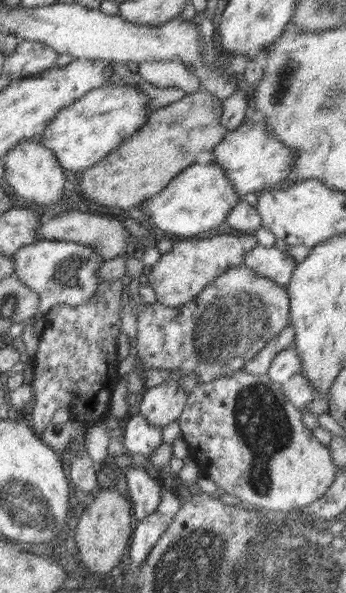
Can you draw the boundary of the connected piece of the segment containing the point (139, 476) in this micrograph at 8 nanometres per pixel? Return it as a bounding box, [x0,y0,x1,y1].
[125,465,164,520]

